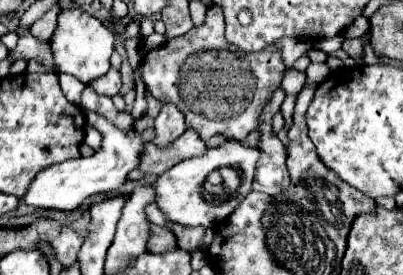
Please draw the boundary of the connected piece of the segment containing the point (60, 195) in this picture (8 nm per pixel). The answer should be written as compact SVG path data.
M87 111L86 125L96 128L104 140L100 150L96 150L90 158L70 158L60 164L52 164L48 168L42 168L30 182L24 196L20 196L20 202L34 206L34 208L58 208L58 210L74 210L78 208L90 194L100 192L114 192L120 188L126 180L126 174L138 166L138 156L142 152L142 136L136 130L124 132L118 130L112 122L106 120L96 112Z

